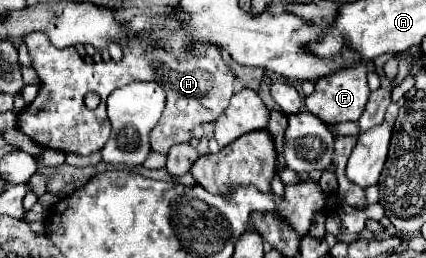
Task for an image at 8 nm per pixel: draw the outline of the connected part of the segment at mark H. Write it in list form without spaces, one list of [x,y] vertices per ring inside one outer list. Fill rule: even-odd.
[[[43,32],[25,36],[25,44],[29,48],[31,66],[41,80],[41,88],[35,102],[31,102],[19,114],[19,128],[43,148],[53,148],[65,154],[93,154],[101,150],[109,138],[111,124],[105,112],[105,104],[99,104],[95,110],[87,110],[83,104],[83,96],[87,92],[97,92],[101,96],[101,102],[105,102],[113,90],[129,82],[159,82],[167,92],[167,108],[159,124],[151,132],[151,148],[161,154],[167,154],[175,144],[189,142],[191,132],[197,124],[215,122],[219,114],[229,106],[229,100],[233,96],[235,74],[225,64],[217,48],[209,48],[209,52],[203,54],[193,54],[189,56],[189,60],[173,60],[173,56],[165,56],[165,52],[145,52],[145,48],[129,48],[129,52],[123,52],[121,62],[95,62],[91,64],[91,72],[63,72],[63,50],[53,48],[53,44],[45,40]]]

